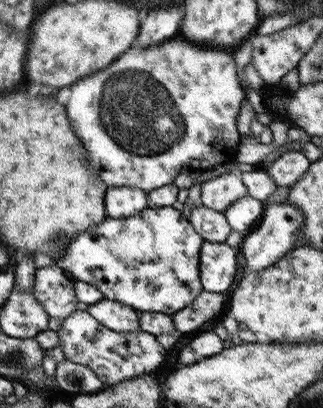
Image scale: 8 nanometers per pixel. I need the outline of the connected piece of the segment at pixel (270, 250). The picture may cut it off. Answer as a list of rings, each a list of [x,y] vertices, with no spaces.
[[[287,201],[281,203],[263,203],[263,212],[258,220],[257,226],[246,234],[239,244],[241,254],[245,259],[243,266],[245,273],[254,273],[258,270],[265,270],[267,266],[277,262],[283,255],[286,255],[298,240],[301,225],[303,224],[303,213]]]

